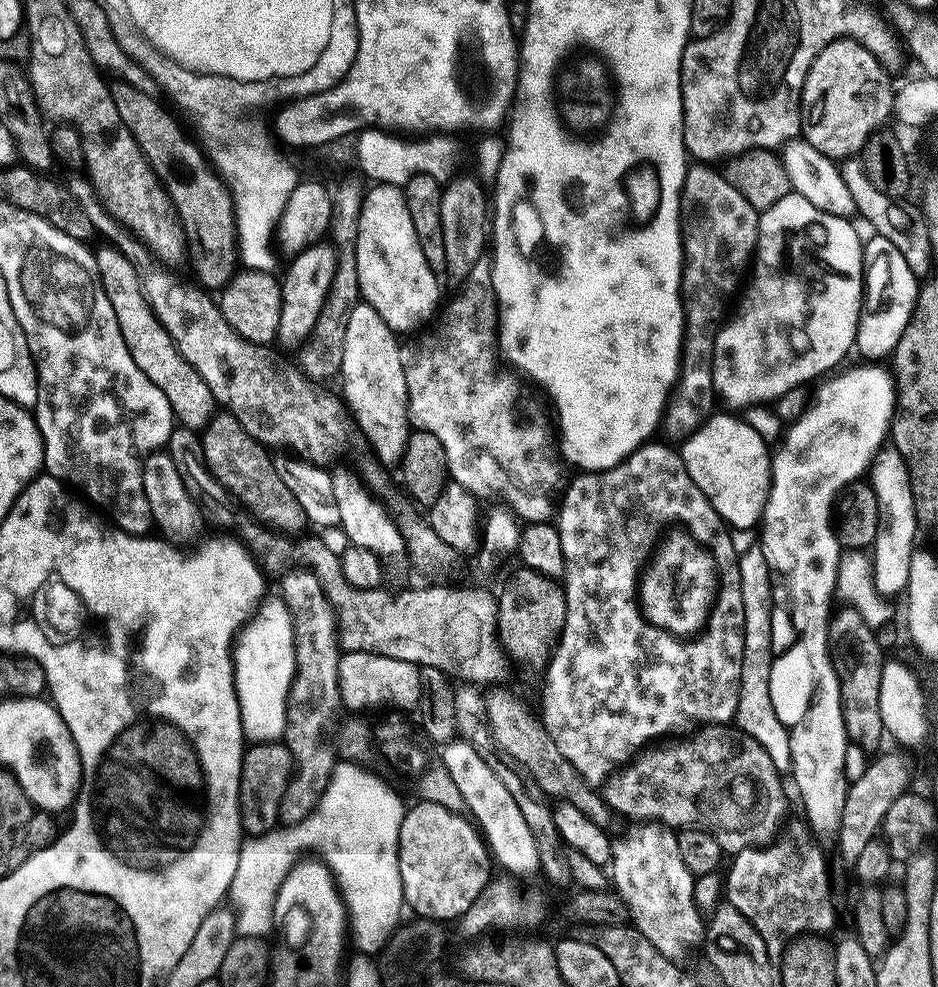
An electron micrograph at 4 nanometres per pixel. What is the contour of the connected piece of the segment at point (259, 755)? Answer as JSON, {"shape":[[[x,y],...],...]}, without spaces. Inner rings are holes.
{"shape":[[[256,742],[245,747],[240,767],[240,826],[249,837],[264,836],[280,824],[280,807],[286,786],[292,781],[294,765],[288,745]]]}

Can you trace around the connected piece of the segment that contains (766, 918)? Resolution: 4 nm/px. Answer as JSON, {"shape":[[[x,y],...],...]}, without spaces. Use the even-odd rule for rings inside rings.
{"shape":[[[747,848],[739,849],[739,851],[737,851],[735,853],[735,855],[733,855],[733,856],[736,856],[736,857],[734,857],[732,860],[732,869],[730,869],[729,872],[726,872],[726,900],[727,900],[727,903],[729,905],[731,905],[731,907],[736,908],[737,911],[742,913],[742,915],[744,917],[746,917],[748,919],[748,921],[753,924],[753,926],[756,927],[756,929],[758,930],[758,934],[760,935],[760,937],[762,938],[762,942],[764,943],[764,951],[768,953],[769,957],[772,957],[772,958],[783,957],[784,949],[787,948],[788,945],[791,944],[797,938],[804,938],[804,937],[807,937],[809,934],[824,934],[824,933],[820,933],[820,932],[828,932],[831,930],[832,927],[835,926],[835,924],[836,924],[836,904],[834,901],[832,901],[832,884],[830,881],[828,881],[828,879],[830,878],[830,872],[829,872],[828,868],[823,871],[816,872],[816,860],[807,860],[807,859],[804,860],[804,864],[808,864],[808,868],[804,868],[804,864],[800,864],[800,860],[772,860],[772,852],[749,852]]]}

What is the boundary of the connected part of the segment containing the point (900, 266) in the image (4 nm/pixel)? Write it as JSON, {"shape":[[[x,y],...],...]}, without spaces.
{"shape":[[[878,235],[871,237],[872,241],[864,244],[866,264],[866,291],[864,303],[860,310],[860,321],[856,327],[855,351],[861,352],[861,357],[872,362],[883,361],[883,356],[891,357],[902,338],[902,330],[912,317],[916,305],[918,277],[906,266],[906,258],[898,254],[898,250],[886,238]]]}

